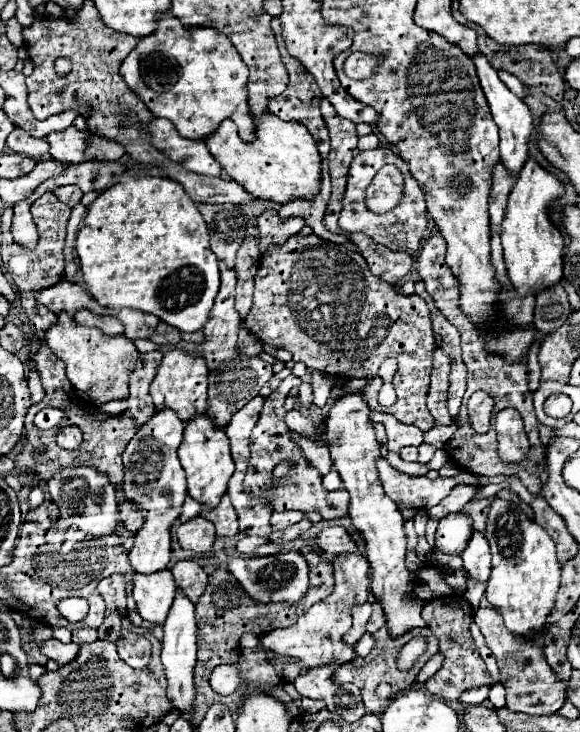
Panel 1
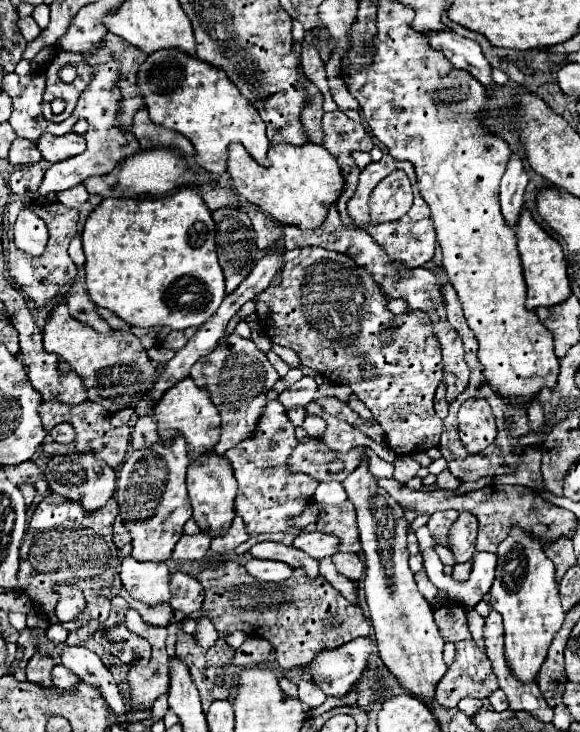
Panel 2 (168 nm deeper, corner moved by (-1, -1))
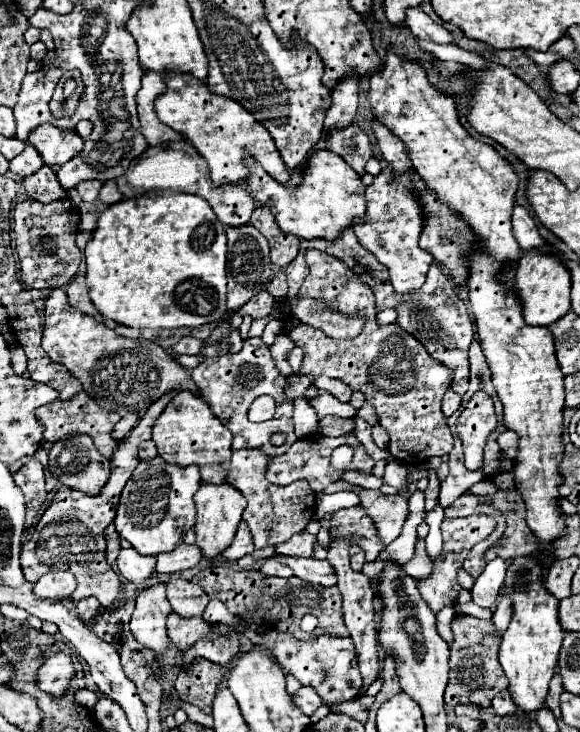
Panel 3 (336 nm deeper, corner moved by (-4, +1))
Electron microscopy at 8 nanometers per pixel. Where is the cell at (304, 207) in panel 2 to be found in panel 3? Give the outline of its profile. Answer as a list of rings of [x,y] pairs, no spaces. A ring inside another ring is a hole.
[[[328,149],[318,151],[308,159],[306,169],[302,171],[302,185],[298,185],[296,189],[288,189],[286,185],[274,181],[250,157],[246,157],[246,165],[252,171],[252,177],[246,181],[250,195],[274,211],[278,227],[284,233],[296,235],[298,239],[334,241],[354,223],[366,221],[366,197],[364,197],[366,187],[360,175],[354,173],[344,159],[340,159]]]

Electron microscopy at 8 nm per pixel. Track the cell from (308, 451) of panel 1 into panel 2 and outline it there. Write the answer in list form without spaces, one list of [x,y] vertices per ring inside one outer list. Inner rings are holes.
[[[267,401],[253,435],[237,443],[233,449],[225,451],[227,459],[233,465],[235,479],[239,483],[239,491],[235,497],[235,513],[243,517],[249,535],[277,533],[277,531],[293,535],[301,533],[289,527],[287,519],[301,513],[307,507],[319,481],[315,481],[311,475],[289,471],[287,461],[297,443],[299,441],[295,437],[295,429],[287,419],[285,409],[277,401]]]

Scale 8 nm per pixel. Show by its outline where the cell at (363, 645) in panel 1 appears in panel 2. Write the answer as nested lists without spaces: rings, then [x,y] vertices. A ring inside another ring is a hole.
[[[359,637],[339,649],[323,651],[311,665],[307,665],[307,671],[325,695],[341,697],[351,691],[353,683],[361,677],[371,651],[373,641],[369,637]]]

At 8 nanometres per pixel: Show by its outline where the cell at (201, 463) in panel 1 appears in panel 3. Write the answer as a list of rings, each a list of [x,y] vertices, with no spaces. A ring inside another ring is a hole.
[[[202,483],[198,493],[194,495],[194,501],[196,501],[196,509],[198,509],[198,517],[196,517],[196,525],[194,525],[196,545],[200,547],[202,557],[214,559],[226,547],[232,545],[236,529],[238,529],[238,523],[242,521],[242,511],[246,507],[246,499],[244,499],[244,495],[238,489],[230,487],[228,483],[222,483],[222,485]]]

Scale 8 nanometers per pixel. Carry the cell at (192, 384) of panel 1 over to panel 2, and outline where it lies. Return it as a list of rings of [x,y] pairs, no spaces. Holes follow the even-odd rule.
[[[191,377],[179,381],[169,391],[163,393],[159,403],[155,405],[155,417],[159,425],[159,437],[163,441],[169,441],[175,433],[183,433],[187,439],[187,451],[191,459],[197,459],[197,455],[205,451],[213,451],[215,441],[219,439],[219,411],[209,399],[207,391],[199,387]]]

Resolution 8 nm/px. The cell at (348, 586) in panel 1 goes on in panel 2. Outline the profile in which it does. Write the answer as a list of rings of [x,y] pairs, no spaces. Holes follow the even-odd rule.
[[[335,553],[331,559],[333,559],[337,571],[343,577],[347,577],[351,581],[361,581],[363,579],[365,565],[363,565],[363,561],[357,553]]]

